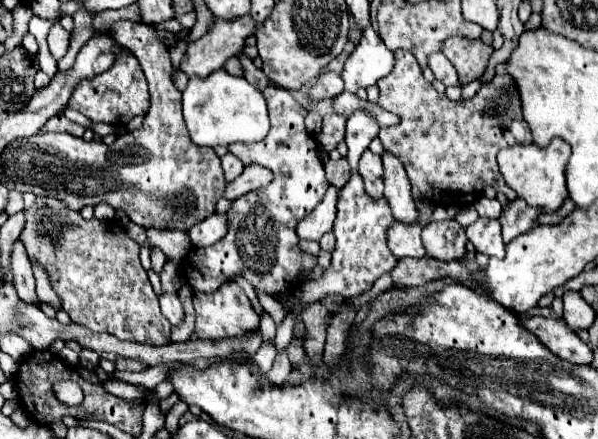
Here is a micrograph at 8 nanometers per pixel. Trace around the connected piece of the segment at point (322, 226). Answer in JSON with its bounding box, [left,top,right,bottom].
[297,187,337,241]

